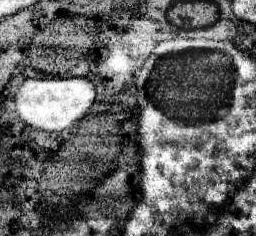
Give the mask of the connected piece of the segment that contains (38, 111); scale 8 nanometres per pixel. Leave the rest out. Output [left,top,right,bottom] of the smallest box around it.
[16,79,96,133]

